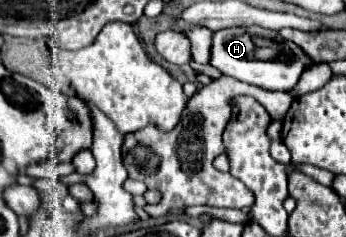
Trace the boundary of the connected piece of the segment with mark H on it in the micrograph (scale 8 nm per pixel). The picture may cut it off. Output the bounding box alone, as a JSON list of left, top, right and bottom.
[211,26,313,92]

